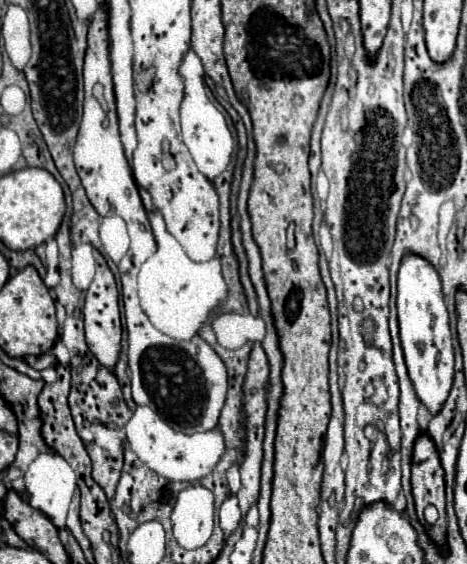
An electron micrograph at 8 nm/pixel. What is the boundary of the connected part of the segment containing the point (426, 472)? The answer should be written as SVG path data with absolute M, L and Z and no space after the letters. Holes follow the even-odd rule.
M421 432L413 446L413 462L411 462L411 488L415 498L415 508L421 524L427 528L429 536L445 548L445 472L439 460L439 452ZM433 504L439 510L439 518L433 526L429 526L423 518L423 510Z

